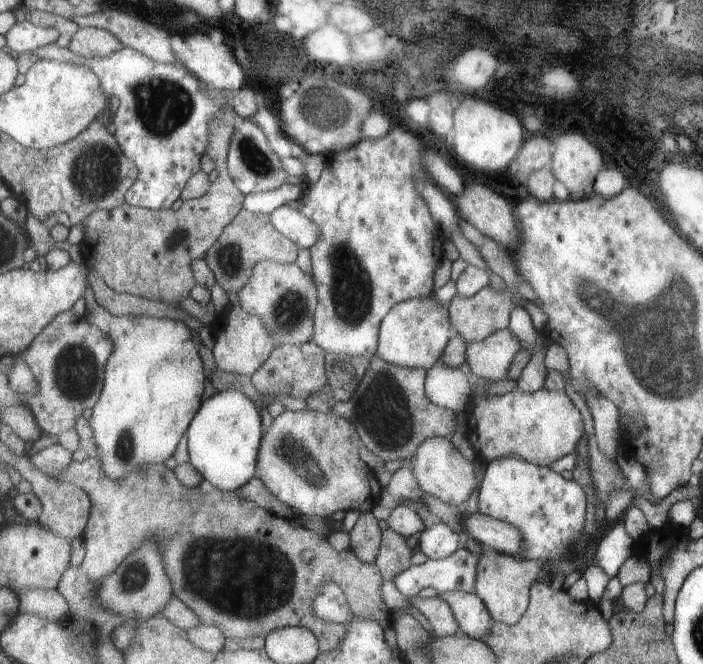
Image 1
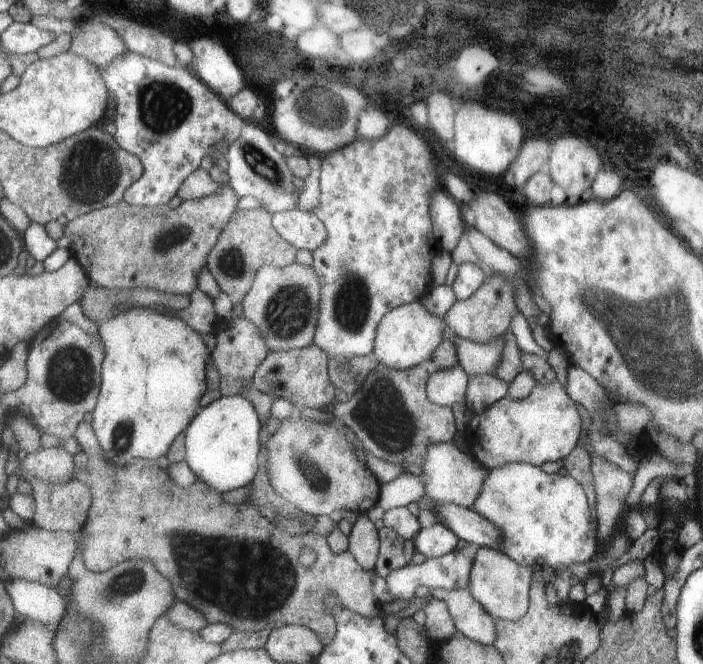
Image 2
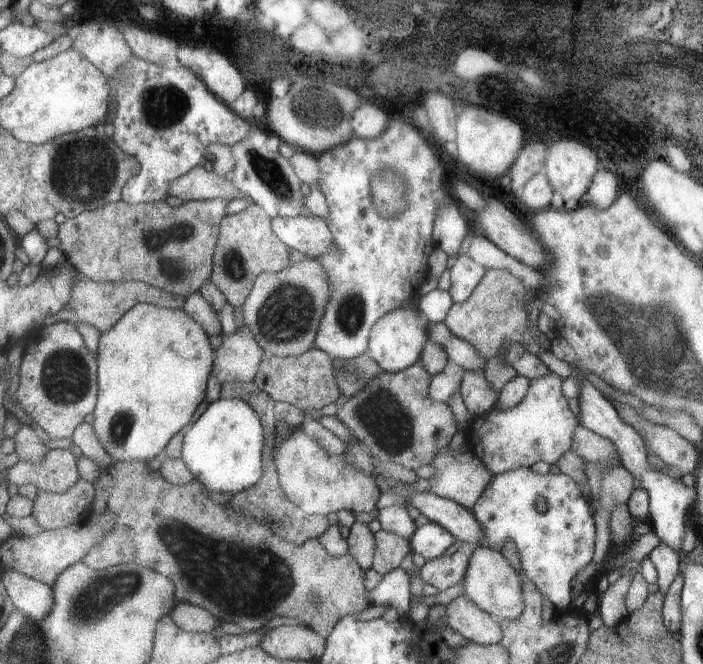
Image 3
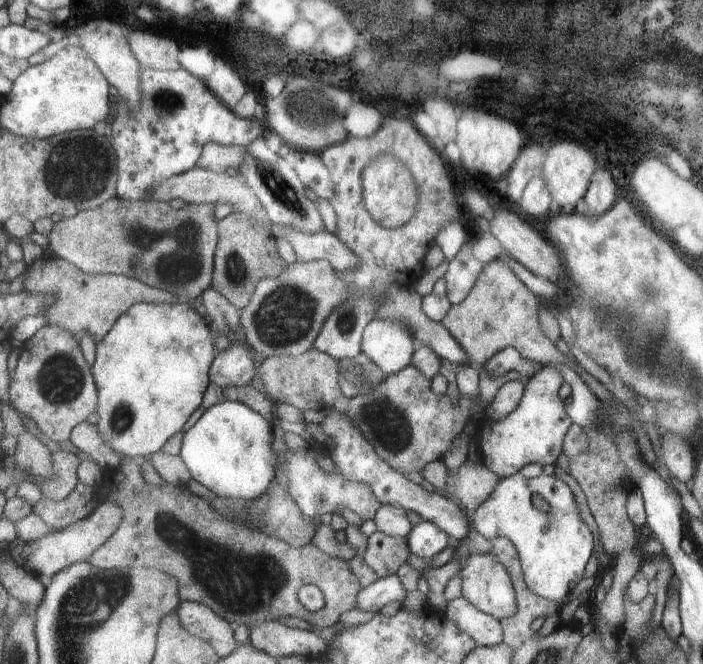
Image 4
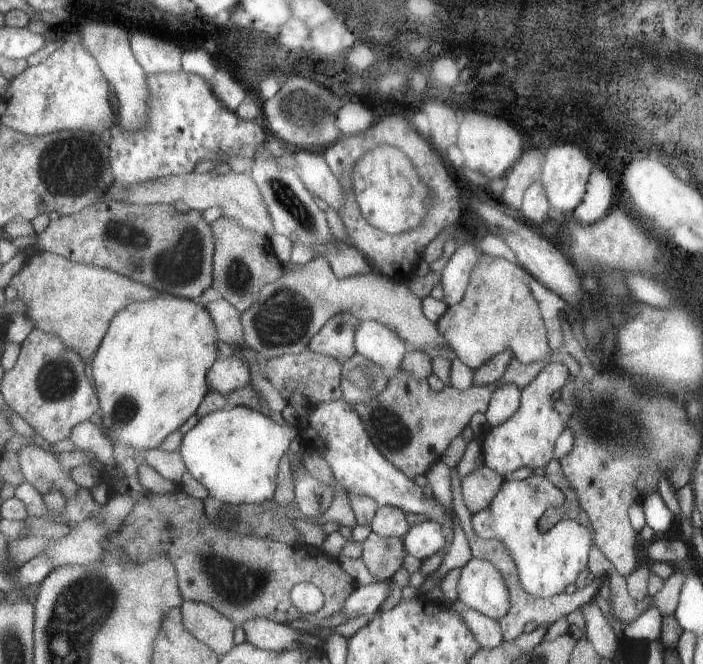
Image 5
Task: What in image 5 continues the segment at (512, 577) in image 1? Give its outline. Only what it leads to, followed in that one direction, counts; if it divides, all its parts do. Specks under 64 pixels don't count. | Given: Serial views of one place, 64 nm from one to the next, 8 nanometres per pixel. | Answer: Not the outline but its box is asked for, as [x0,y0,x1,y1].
[457,558,511,620]

